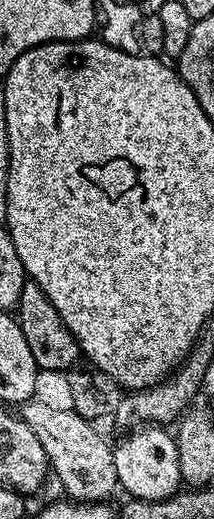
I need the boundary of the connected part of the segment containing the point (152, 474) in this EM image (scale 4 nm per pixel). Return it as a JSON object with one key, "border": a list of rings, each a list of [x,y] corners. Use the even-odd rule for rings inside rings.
{"border":[[[146,424],[126,433],[125,439],[113,446],[117,484],[122,491],[126,490],[129,498],[163,500],[182,489],[177,440],[165,430],[168,429],[157,424]]]}

